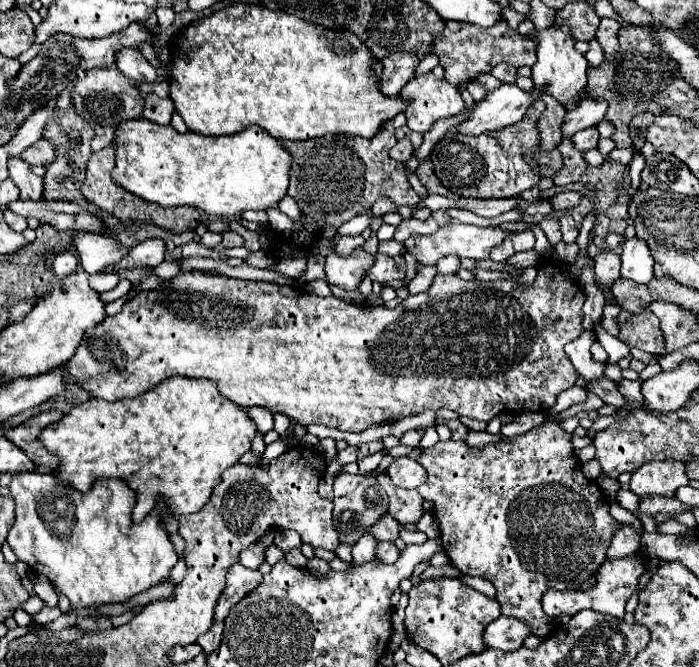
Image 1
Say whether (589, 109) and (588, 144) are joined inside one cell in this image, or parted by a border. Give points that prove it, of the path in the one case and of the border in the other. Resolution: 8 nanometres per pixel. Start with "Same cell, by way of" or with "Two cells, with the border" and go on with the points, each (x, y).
Two cells, with the border (571, 139), (571, 137), (575, 136), (576, 132), (579, 132), (580, 130), (587, 130), (588, 128), (596, 127)

